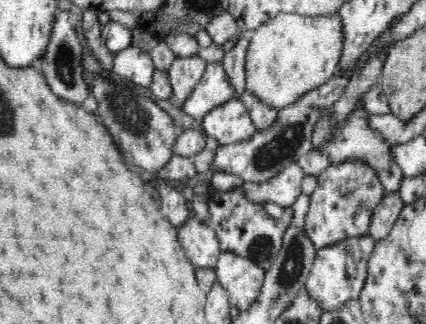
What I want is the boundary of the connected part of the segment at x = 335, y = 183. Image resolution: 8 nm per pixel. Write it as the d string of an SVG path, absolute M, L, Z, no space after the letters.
M345 161L324 169L317 176L317 187L310 194L310 208L305 217L305 232L315 251L347 238L367 235L373 210L385 194L383 184L367 163Z

